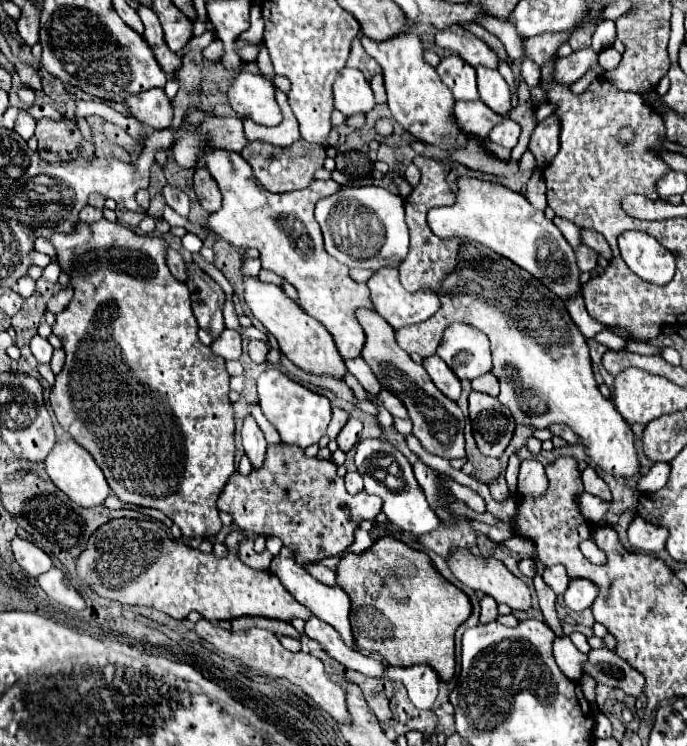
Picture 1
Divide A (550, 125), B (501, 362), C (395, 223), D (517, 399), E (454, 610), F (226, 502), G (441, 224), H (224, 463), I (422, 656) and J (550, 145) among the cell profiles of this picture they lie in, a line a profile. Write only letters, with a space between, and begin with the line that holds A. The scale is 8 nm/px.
A J
B D
C
E I
F
G
H

